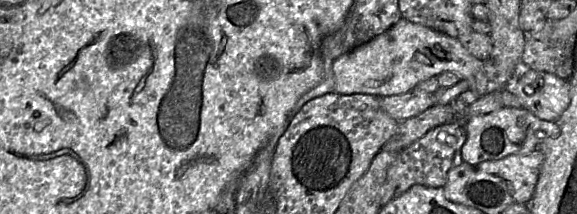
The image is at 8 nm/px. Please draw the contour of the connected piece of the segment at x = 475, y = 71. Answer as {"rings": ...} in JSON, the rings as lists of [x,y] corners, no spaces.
{"rings":[[[402,18],[385,32],[333,62],[334,91],[341,95],[367,94],[378,97],[400,95],[412,91],[424,80],[437,77],[444,72],[454,72],[465,80],[469,90],[477,96],[482,96],[492,92],[492,83],[486,76],[484,63],[485,61],[471,55],[459,39]]]}

